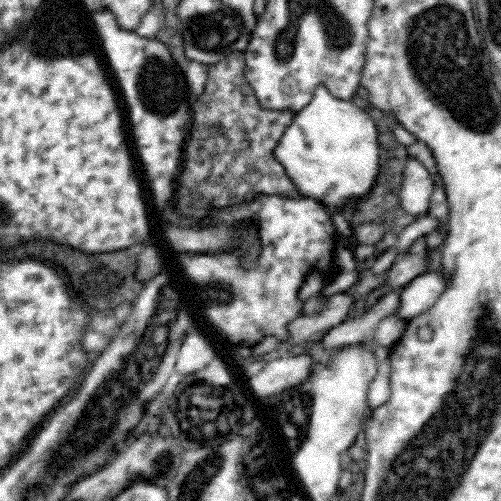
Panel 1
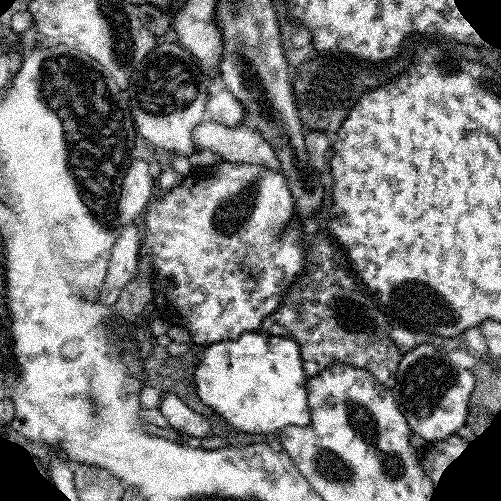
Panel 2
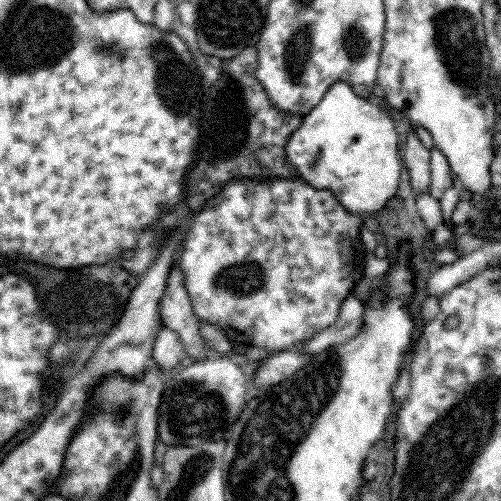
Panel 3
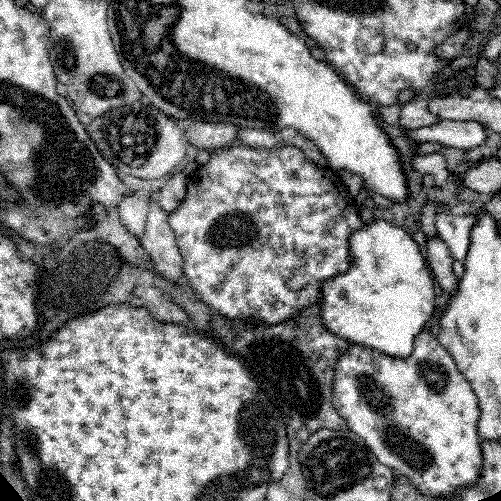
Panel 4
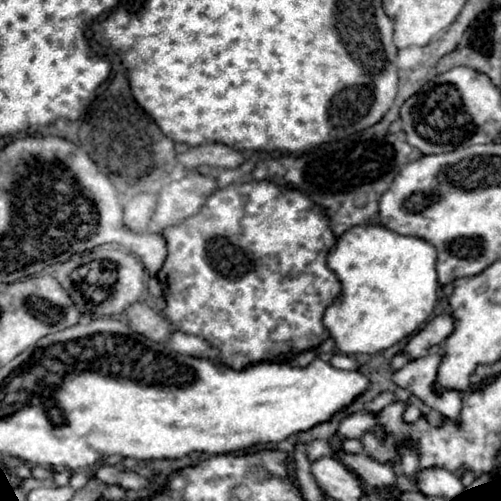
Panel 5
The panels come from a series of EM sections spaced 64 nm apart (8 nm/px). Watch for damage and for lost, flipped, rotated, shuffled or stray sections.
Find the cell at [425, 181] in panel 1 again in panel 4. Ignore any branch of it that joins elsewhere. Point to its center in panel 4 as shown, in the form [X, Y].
[440, 261]

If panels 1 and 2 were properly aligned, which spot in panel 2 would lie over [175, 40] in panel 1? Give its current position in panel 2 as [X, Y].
[445, 348]

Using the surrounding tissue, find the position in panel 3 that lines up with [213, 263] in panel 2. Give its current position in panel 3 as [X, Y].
[289, 259]

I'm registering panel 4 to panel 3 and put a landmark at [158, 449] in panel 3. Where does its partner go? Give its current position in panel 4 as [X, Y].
[76, 117]

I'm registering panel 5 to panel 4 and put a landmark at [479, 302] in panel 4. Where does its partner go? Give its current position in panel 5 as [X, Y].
[471, 331]

